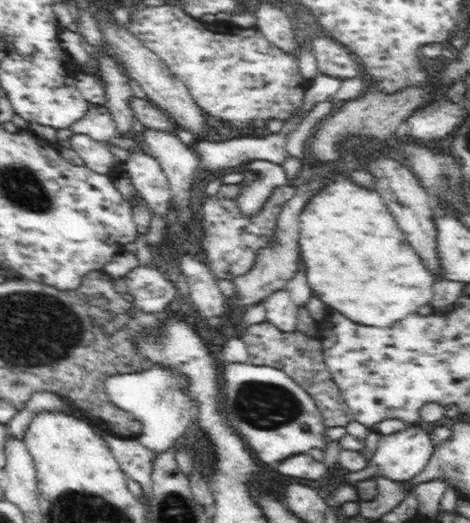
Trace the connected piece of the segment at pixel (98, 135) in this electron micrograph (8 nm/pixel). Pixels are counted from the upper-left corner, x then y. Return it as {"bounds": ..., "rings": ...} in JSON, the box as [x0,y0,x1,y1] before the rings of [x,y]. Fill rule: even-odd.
{"bounds":[69,105,118,143],"rings":[[[91,105],[81,119],[72,124],[69,129],[72,133],[87,135],[96,141],[105,143],[118,135],[116,122],[105,105]]]}

